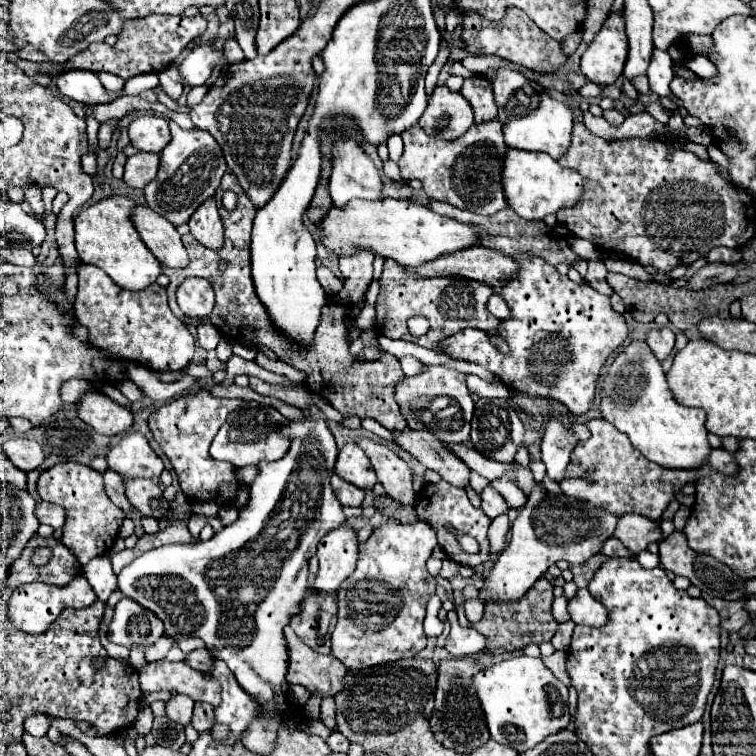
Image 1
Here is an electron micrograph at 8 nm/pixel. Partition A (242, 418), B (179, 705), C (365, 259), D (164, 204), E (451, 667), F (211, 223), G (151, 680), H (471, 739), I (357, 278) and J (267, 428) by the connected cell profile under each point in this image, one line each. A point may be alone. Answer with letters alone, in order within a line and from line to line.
A J
B
C I
D
E H
F
G

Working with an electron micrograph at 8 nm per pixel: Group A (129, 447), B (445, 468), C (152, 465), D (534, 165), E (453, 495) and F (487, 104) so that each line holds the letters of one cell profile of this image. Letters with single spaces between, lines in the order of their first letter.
A C
B
D
E
F

